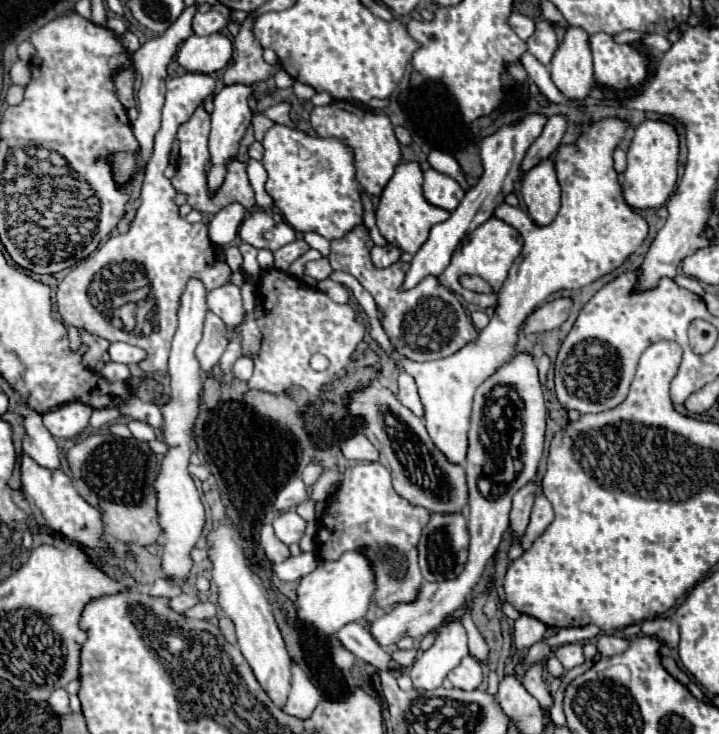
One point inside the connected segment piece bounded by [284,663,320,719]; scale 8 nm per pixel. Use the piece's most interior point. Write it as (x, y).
(303, 697)

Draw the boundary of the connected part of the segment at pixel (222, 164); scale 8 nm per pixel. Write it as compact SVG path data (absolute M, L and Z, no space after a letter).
M230 85L230 87L224 87L220 93L216 93L214 97L214 113L212 113L212 131L210 131L210 171L208 171L208 191L210 191L210 197L214 197L222 183L224 183L224 177L226 177L226 171L228 171L228 163L232 159L236 159L238 155L238 147L240 147L240 141L250 125L250 119L252 119L252 113L250 113L250 107L248 107L248 97L252 95L252 87L250 85Z

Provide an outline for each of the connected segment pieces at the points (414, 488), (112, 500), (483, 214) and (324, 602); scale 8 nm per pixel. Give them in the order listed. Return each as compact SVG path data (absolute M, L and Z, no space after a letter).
M370 383L362 391L350 395L348 413L362 419L362 433L380 451L380 463L390 471L392 485L410 505L424 507L430 513L462 513L468 503L466 475L456 463L450 463L438 447L434 447L424 421L406 409L388 389Z
M96 433L80 441L68 451L68 463L78 493L96 509L100 509L106 533L122 543L154 545L162 533L158 525L158 501L154 479L158 473L156 453L146 441L122 439L112 433Z
M532 113L532 115L526 115L516 125L500 127L494 135L490 135L490 137L486 137L482 141L482 145L480 145L480 159L482 159L484 173L482 173L478 185L466 193L462 203L450 213L450 217L446 221L442 221L442 223L432 227L428 241L420 247L420 251L410 261L410 269L408 269L406 277L404 277L402 289L416 287L428 275L440 277L442 271L448 267L448 263L452 259L452 253L458 247L458 243L462 241L462 237L468 235L470 231L474 231L476 227L480 227L482 223L486 223L494 215L494 209L504 201L504 195L514 191L514 185L520 179L520 163L522 163L530 143L534 143L534 139L542 133L544 123L546 123L544 115Z
M348 551L338 561L320 563L298 585L296 617L320 635L336 635L346 623L360 621L374 595L374 573L370 561L360 551Z

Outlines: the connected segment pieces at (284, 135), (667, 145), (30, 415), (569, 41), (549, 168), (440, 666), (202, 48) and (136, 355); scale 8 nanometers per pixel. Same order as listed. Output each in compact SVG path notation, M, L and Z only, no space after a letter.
M274 123L262 139L262 165L268 171L266 193L280 209L284 221L296 231L314 231L330 241L342 239L356 225L362 225L362 199L356 181L354 151L334 137L314 137L298 127Z
M644 121L628 149L628 169L624 173L624 199L632 209L658 209L674 193L678 181L678 133L666 121Z
M18 401L16 413L24 417L24 427L26 427L26 437L24 437L24 453L34 459L40 467L46 467L50 471L60 469L60 451L50 435L50 431L42 423L42 415L36 413L28 403Z
M570 27L564 33L564 41L552 57L550 73L554 85L568 101L582 101L590 95L594 75L588 33L584 29Z
M550 159L524 175L522 197L528 207L528 215L536 225L548 225L556 217L560 211L560 185Z
M460 621L446 623L436 643L420 653L410 667L410 679L414 689L438 689L446 675L458 667L458 663L468 655L468 643L466 643L466 631Z
M190 35L178 49L176 61L190 73L214 73L232 59L232 41L222 35Z
M112 343L108 347L108 355L110 355L110 361L124 363L124 365L140 363L146 357L146 353L140 347L134 347L134 345L128 345L128 343Z

